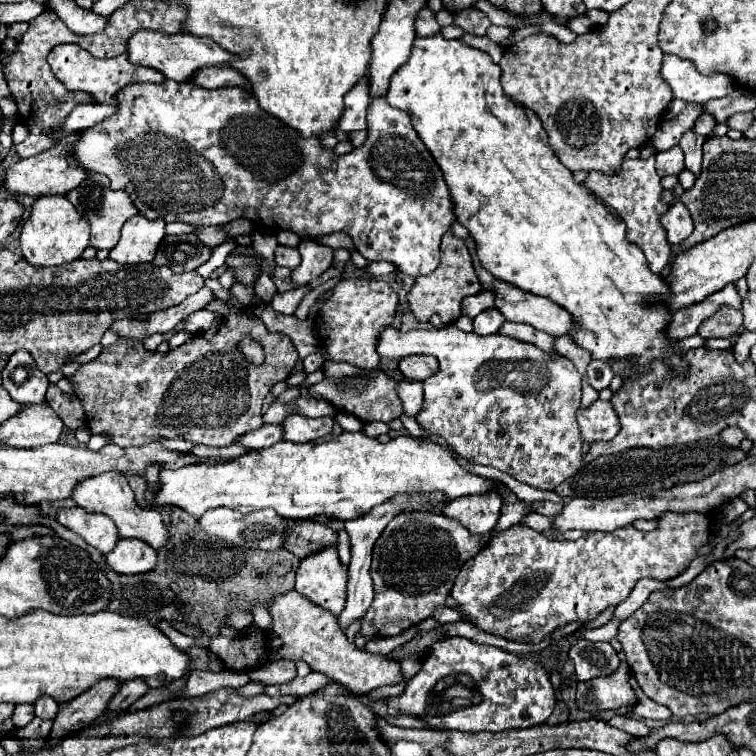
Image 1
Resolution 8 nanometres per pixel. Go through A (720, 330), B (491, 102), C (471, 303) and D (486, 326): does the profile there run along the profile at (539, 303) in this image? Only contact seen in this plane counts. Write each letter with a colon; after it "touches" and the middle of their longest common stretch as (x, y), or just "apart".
A: apart
B: touches (545, 298)
C: touches (493, 297)
D: touches (500, 313)

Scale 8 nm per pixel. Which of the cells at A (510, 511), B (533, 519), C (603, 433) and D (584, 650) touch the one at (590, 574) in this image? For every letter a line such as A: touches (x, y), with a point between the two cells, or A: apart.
A: touches (508, 528)
B: touches (534, 529)
C: apart
D: apart

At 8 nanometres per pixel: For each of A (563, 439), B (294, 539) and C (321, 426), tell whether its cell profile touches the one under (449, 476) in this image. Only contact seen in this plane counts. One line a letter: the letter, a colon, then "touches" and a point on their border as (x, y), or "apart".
A: touches (453, 451)
B: touches (299, 519)
C: touches (308, 440)

